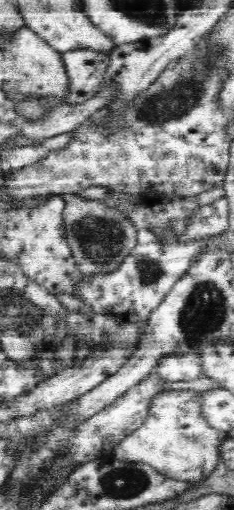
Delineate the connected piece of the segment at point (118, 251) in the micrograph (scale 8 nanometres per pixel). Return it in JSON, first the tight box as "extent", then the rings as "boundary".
{"extent":[63,193,138,280],"boundary":[[[68,193],[63,219],[66,222],[66,235],[79,269],[81,280],[95,275],[111,274],[125,262],[125,258],[134,250],[138,232],[123,215],[107,206],[101,200],[84,199]]]}

